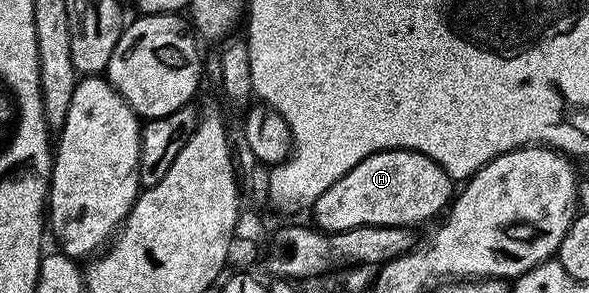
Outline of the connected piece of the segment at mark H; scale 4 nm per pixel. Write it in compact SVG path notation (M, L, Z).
M409 149L381 150L365 157L316 198L311 207L314 225L325 233L365 226L418 227L450 205L455 184L445 169L425 153Z

